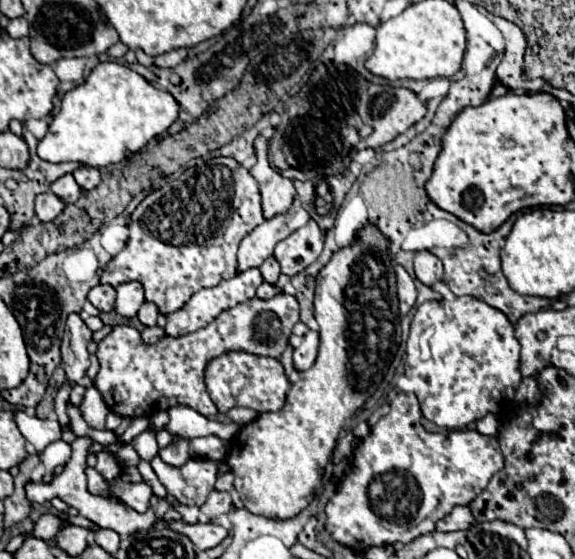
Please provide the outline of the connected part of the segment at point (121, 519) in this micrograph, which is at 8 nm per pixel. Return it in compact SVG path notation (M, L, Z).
M76 438L72 442L72 458L64 466L64 472L62 474L52 474L52 480L50 482L28 482L26 484L26 498L30 502L44 504L44 502L48 502L48 500L52 500L56 496L56 498L64 500L68 506L76 508L82 516L86 516L88 520L92 520L100 528L110 528L110 530L118 532L120 536L128 536L134 530L146 530L146 528L150 528L156 522L156 516L154 516L152 510L150 512L144 512L144 514L138 514L132 508L124 506L116 498L94 496L94 494L90 494L86 490L86 474L84 474L84 470L86 470L86 452L88 452L88 446L90 444L92 444L90 438Z

